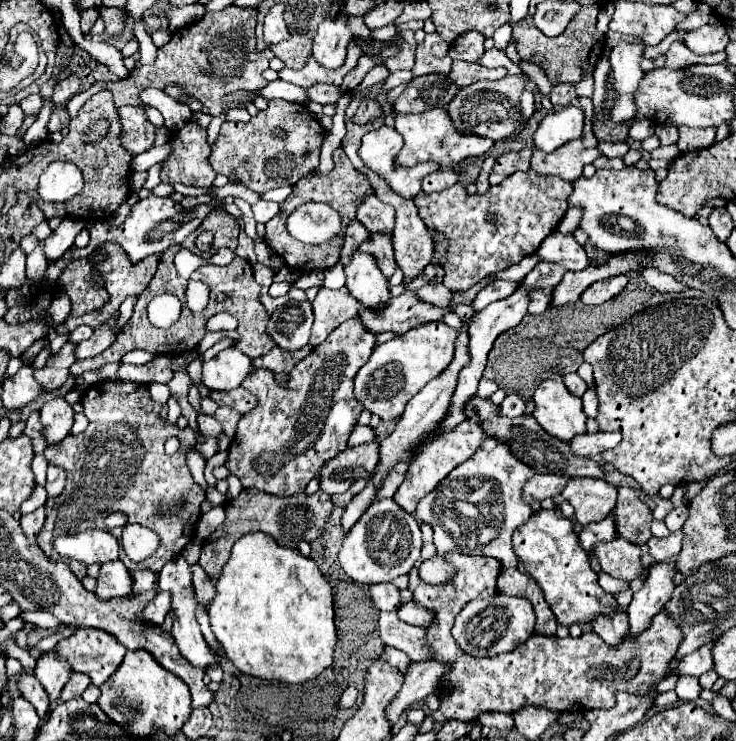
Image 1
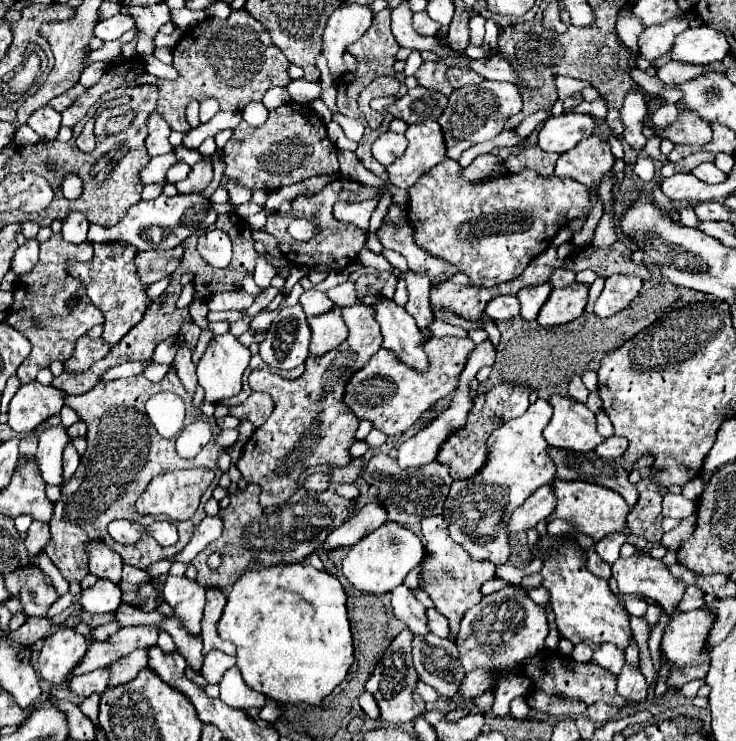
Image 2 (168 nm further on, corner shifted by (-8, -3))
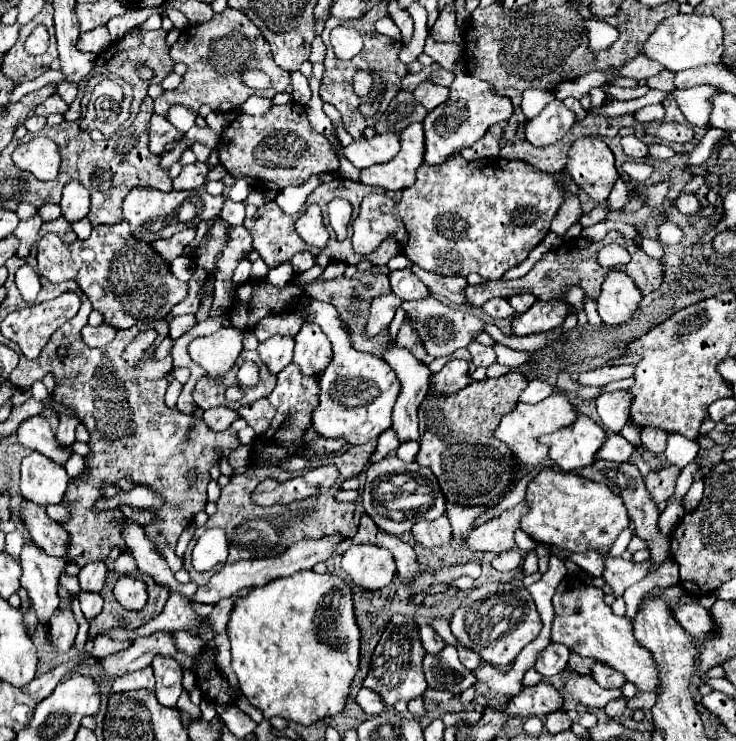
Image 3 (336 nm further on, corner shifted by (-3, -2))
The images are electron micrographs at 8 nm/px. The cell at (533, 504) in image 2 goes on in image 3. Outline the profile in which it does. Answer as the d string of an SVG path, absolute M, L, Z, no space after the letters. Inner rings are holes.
M520 502L516 508L506 510L498 518L490 518L482 526L478 526L468 540L470 550L484 550L484 552L506 552L514 548L514 532L520 528L520 518L528 512L528 504Z

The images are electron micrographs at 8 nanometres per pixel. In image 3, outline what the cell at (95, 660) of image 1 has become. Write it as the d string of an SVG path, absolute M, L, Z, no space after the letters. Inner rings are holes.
M152 666L136 670L136 672L128 672L122 678L116 678L112 684L114 692L130 692L130 690L138 690L138 688L148 688L154 690L154 674L152 674Z

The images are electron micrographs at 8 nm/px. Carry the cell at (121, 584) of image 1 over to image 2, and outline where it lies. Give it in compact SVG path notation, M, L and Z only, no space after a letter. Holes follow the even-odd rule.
M97 581L93 587L81 591L79 595L73 595L71 591L67 595L63 595L61 599L57 599L47 617L53 617L53 615L59 615L63 613L71 603L81 603L81 607L89 613L109 613L113 609L117 609L117 605L121 603L121 591L119 591L119 585L117 583L111 583L111 581Z

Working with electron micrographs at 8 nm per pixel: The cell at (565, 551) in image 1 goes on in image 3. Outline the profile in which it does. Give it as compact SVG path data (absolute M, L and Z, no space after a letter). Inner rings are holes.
M566 576L560 582L560 592L554 594L552 598L554 602L554 620L552 620L552 642L560 642L564 646L568 646L572 652L580 654L580 656L590 656L596 658L612 668L616 668L618 672L622 672L632 684L636 684L636 688L640 692L658 692L658 670L656 664L650 656L650 652L646 648L642 648L638 644L638 640L634 638L634 628L632 628L632 620L626 616L616 616L612 612L612 608L604 602L604 591L602 588L595 586L586 586L584 582Z

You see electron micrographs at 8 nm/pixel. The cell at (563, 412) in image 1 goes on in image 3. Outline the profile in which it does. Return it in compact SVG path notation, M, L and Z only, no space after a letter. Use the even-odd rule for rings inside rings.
M576 412L574 424L560 428L554 434L540 436L542 444L550 448L550 458L564 472L590 466L604 438L606 430L580 412Z

